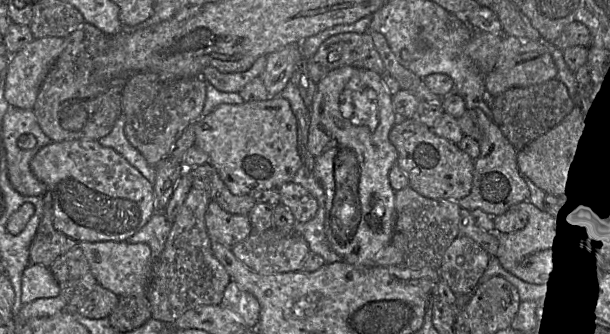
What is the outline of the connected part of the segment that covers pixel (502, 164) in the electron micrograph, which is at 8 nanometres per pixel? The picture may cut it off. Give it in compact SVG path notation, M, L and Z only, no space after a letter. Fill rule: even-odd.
M477 108L477 115L481 129L479 140L480 155L474 160L473 184L470 193L460 199L461 208L469 211L480 209L486 214L496 217L504 214L512 205L528 201L530 189L517 165L518 151L504 136L498 125L482 109Z

